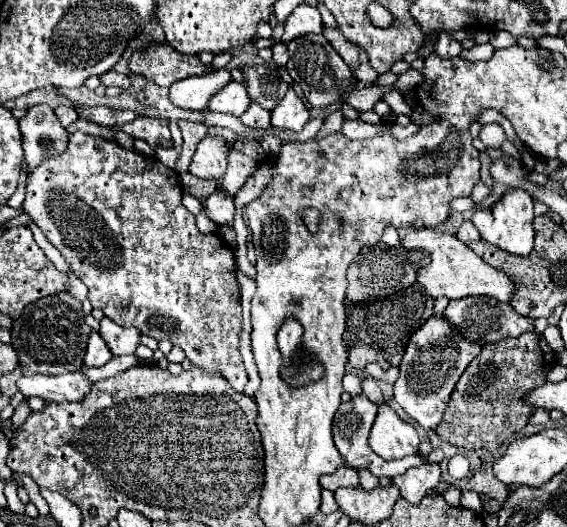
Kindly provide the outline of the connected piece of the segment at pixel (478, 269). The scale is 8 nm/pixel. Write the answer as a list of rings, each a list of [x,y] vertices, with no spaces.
[[[413,229],[401,239],[401,245],[405,249],[425,249],[429,253],[431,263],[429,267],[417,269],[417,283],[421,283],[433,299],[439,299],[439,297],[459,299],[467,295],[489,295],[489,297],[497,297],[499,301],[509,303],[509,299],[515,293],[515,285],[505,277],[505,273],[491,269],[489,264],[481,261],[481,257],[477,257],[453,233],[441,233],[435,229]]]

